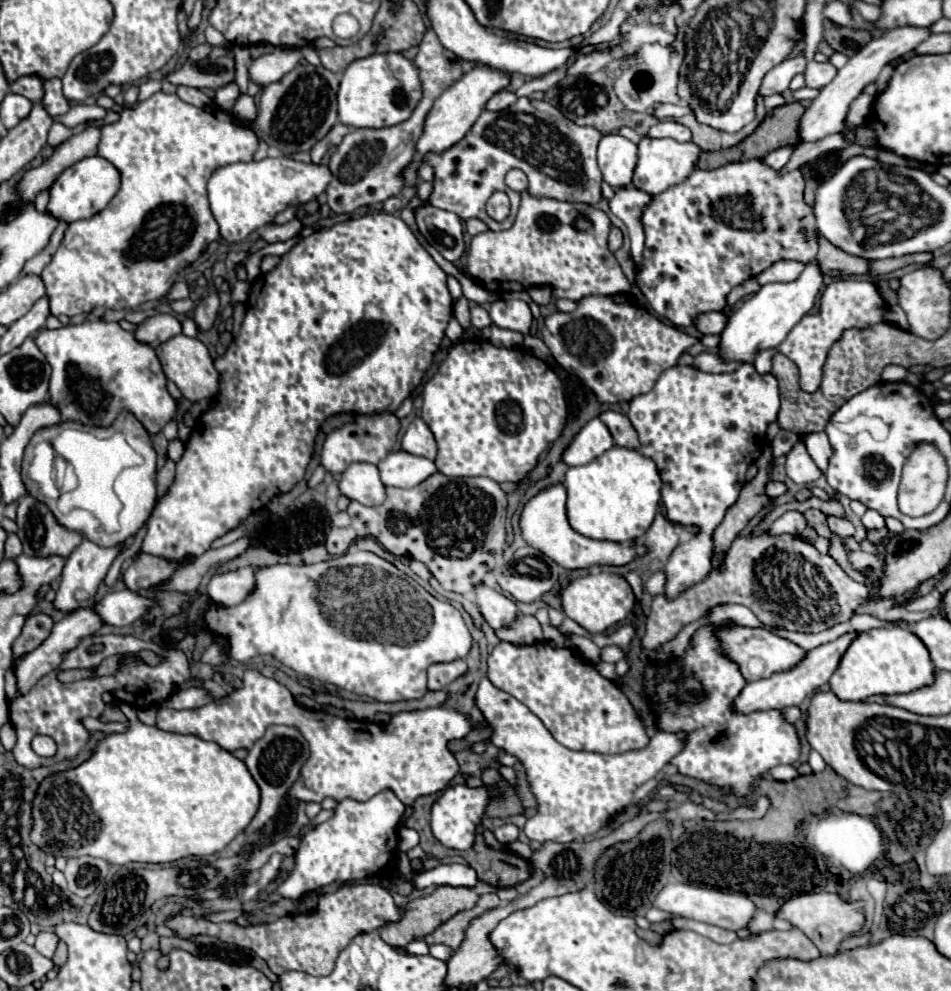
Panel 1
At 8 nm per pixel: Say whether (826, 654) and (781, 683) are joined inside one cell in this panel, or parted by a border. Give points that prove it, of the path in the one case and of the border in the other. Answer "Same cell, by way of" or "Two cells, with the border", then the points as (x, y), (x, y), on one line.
Same cell, by way of (806, 678)

